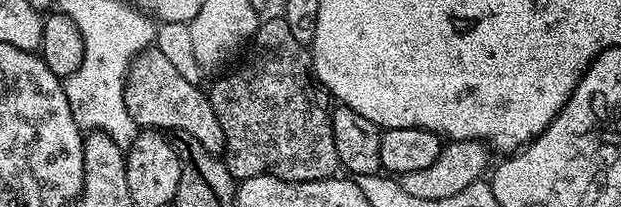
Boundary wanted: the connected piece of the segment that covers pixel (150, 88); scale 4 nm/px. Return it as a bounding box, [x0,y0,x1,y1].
[124,47,226,155]

